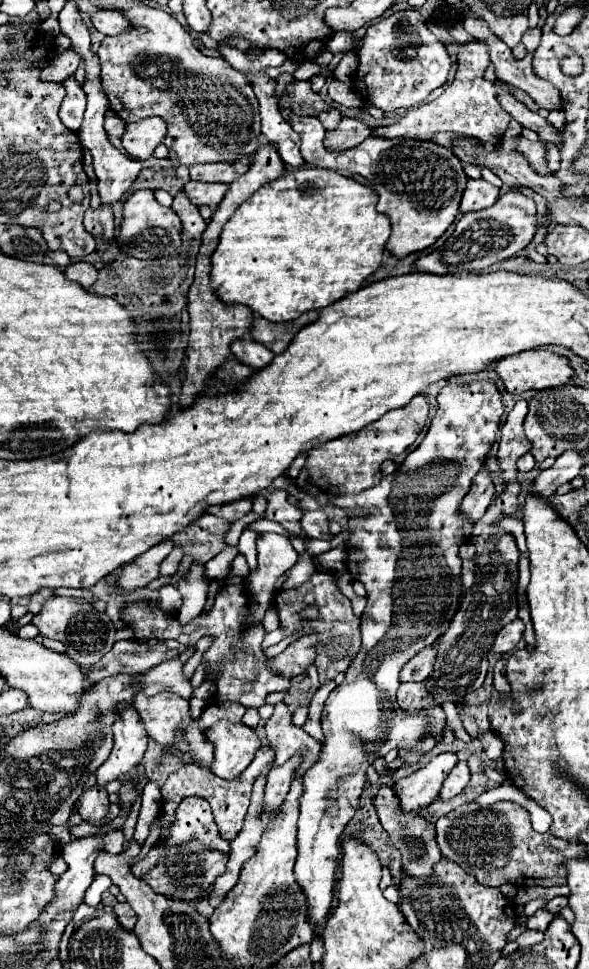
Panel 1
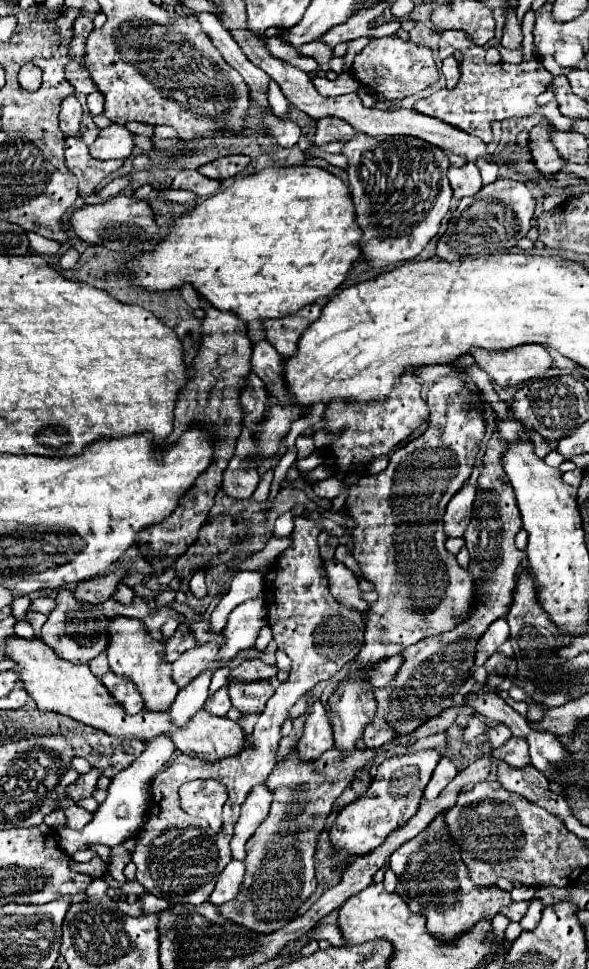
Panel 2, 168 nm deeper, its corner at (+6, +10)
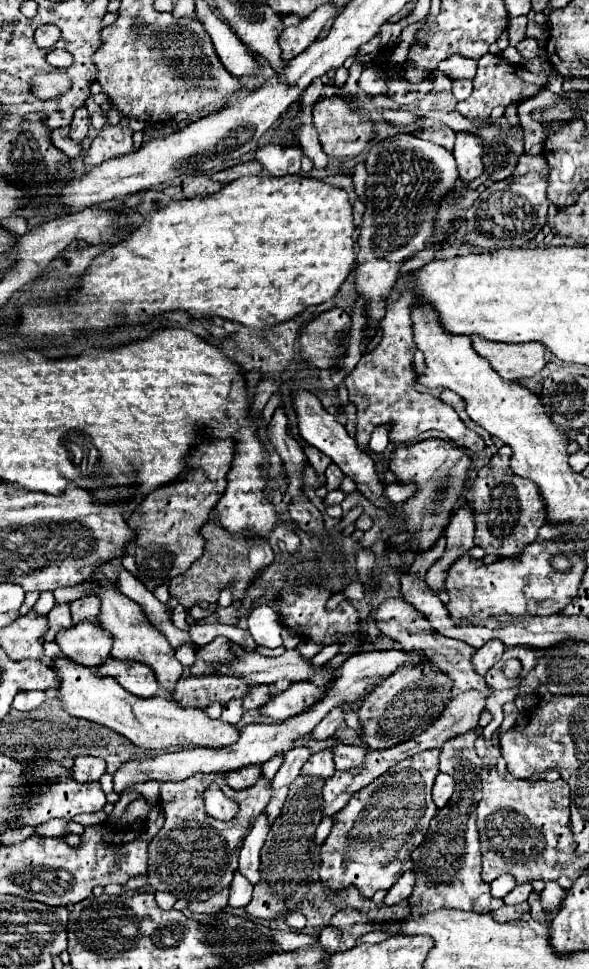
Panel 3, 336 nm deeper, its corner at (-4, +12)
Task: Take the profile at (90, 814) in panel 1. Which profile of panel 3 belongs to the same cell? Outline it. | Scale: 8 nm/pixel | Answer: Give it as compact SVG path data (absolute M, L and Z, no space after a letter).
M76 756L72 766L72 778L78 782L98 780L106 772L106 764L102 758L94 756Z

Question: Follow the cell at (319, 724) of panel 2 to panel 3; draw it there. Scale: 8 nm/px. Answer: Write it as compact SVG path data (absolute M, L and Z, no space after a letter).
M330 750L312 754L310 760L302 768L302 776L316 776L316 778L322 778L322 780L334 776L334 772L336 772L336 768L334 768L334 760L332 760Z

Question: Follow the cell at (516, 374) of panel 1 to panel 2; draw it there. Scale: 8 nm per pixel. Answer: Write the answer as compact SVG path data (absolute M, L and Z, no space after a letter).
M526 344L502 352L472 348L470 354L498 386L518 386L552 368L552 356L544 344Z

